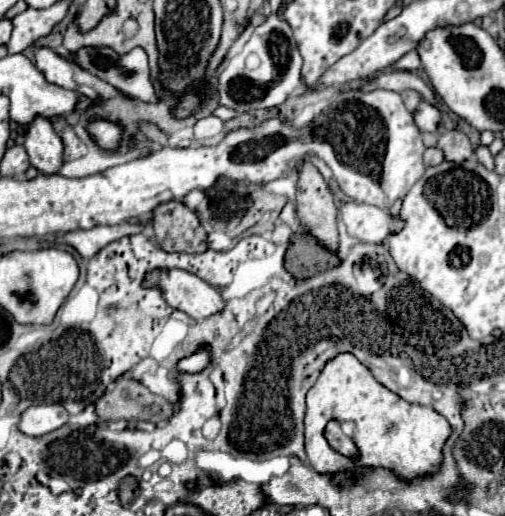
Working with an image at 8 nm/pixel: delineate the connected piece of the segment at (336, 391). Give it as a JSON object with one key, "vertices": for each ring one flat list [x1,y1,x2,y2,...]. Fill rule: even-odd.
{"vertices":[[338,353,324,365,318,381,306,395,306,403,306,455,310,459,310,467,314,471,332,473,334,485,352,483,356,471,368,467,388,469,406,481,428,477,440,467,442,447,452,433,446,417,430,407,408,403,396,393,388,391,352,353],[330,419,356,421,354,443,360,449,360,459,356,463,332,451,324,439,324,427]]}

